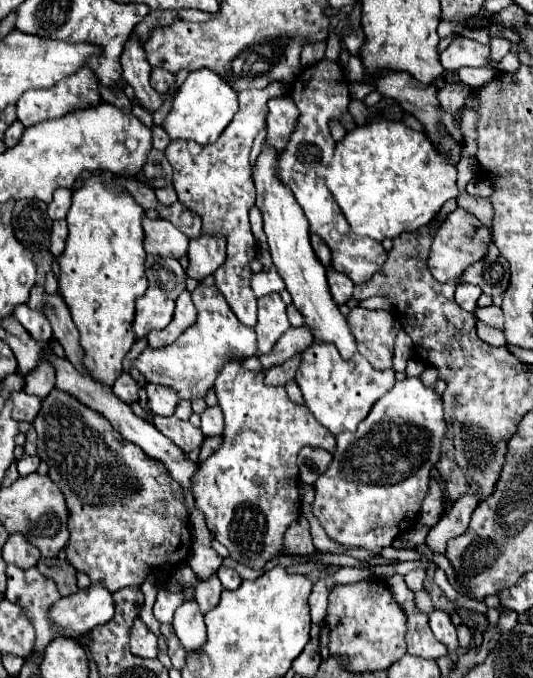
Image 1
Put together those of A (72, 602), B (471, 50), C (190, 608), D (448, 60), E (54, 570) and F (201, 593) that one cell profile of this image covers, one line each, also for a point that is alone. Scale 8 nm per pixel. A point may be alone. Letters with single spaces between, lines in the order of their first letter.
A
B D
C
E
F

